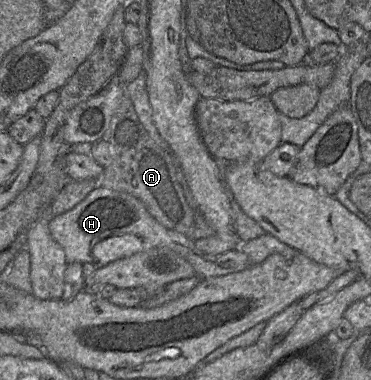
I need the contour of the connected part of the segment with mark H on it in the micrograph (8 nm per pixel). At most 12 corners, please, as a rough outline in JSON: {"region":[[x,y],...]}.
{"region":[[100,186],[52,218],[67,264],[98,269],[153,247],[200,278],[252,265],[161,225],[133,195]]}

